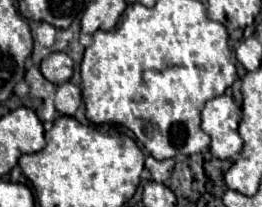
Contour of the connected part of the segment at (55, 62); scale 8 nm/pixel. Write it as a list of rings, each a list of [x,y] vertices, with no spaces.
[[[60,51],[50,53],[42,59],[42,75],[54,85],[66,83],[72,77],[72,59]]]

